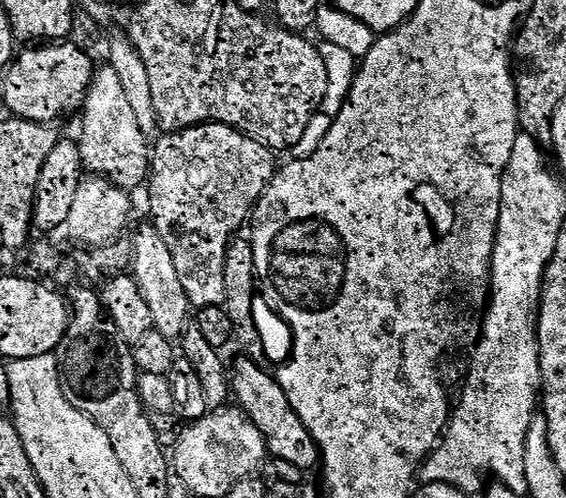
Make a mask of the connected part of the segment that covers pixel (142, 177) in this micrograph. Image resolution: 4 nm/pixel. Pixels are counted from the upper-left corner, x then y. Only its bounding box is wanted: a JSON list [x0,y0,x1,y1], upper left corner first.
[78,64,150,192]

